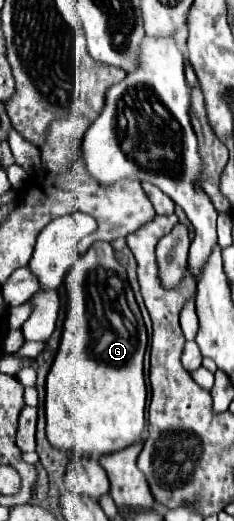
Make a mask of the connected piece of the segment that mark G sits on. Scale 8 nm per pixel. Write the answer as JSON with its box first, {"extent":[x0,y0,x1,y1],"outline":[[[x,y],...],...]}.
{"extent":[46,242,148,458],"outline":[[[94,242],[86,254],[78,256],[64,282],[68,296],[64,332],[46,378],[46,434],[54,448],[82,458],[100,458],[102,454],[128,448],[142,438],[146,406],[146,382],[142,372],[148,344],[146,326],[128,284],[126,270],[114,258],[114,248],[108,242]]]}

